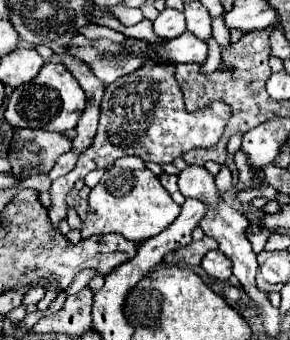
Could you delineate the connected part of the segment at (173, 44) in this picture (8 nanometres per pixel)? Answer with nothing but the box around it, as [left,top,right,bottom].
[153,33,207,65]

